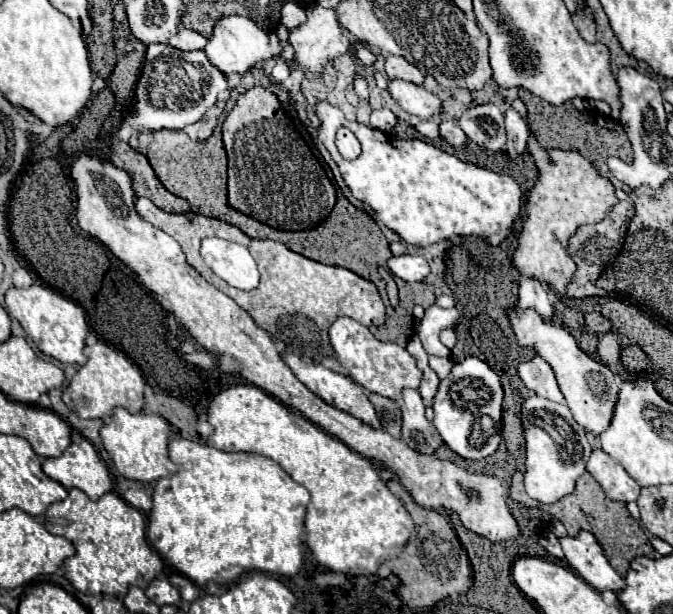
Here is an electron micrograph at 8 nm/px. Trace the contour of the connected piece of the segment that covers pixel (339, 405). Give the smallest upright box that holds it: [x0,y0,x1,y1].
[283,350,381,428]

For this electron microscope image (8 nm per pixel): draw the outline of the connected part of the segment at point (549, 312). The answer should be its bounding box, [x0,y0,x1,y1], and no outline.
[517,278,553,320]

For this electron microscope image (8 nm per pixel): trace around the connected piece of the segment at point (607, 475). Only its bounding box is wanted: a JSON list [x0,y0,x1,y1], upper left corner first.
[587,450,639,502]

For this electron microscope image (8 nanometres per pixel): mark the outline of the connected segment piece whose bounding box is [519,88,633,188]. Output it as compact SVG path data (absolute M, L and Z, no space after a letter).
M519 88L519 98L527 106L531 130L533 130L535 138L539 140L539 144L543 148L559 148L559 150L575 150L575 152L579 152L581 156L585 156L595 166L595 170L603 178L611 180L613 186L619 188L619 180L607 168L607 158L617 156L627 164L633 162L633 148L631 148L629 138L625 136L625 130L621 128L619 121L603 116L599 112L595 112L595 110L593 110L593 114L591 112L581 112L571 102L565 102L561 106L553 106L553 104L545 102L545 100L533 96L525 88Z

